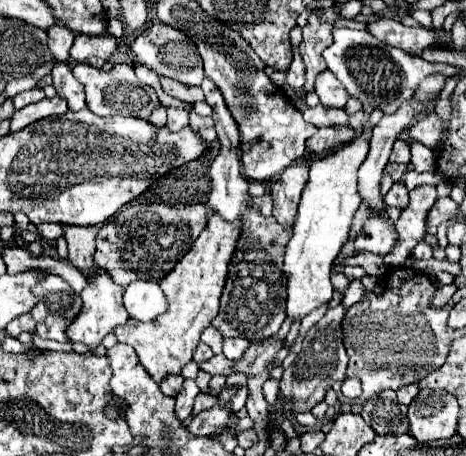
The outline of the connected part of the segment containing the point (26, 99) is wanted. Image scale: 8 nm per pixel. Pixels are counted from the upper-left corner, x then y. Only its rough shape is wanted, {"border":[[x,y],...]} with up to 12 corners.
{"border":[[39,88],[21,92],[13,98],[15,110],[39,102],[45,92]]}

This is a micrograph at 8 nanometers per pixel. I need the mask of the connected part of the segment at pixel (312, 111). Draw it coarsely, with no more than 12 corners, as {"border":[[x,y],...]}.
{"border":[[321,104],[307,108],[303,118],[317,128],[347,124],[347,112]]}

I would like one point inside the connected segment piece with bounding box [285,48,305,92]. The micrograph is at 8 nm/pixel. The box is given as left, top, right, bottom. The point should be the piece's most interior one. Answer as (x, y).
(296, 77)

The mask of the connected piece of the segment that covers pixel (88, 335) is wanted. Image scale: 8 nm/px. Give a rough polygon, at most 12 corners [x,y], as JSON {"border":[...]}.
{"border":[[97,272],[67,328],[71,342],[97,348],[129,320],[123,288]]}

